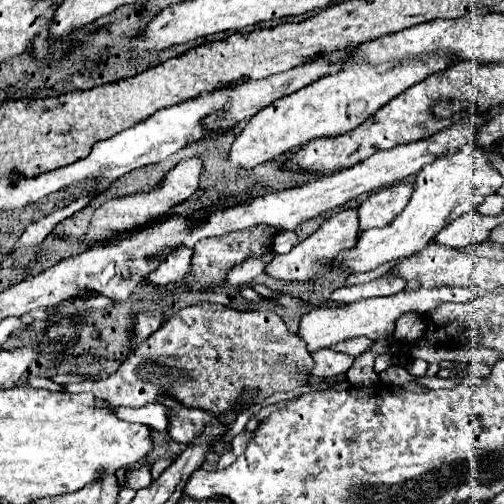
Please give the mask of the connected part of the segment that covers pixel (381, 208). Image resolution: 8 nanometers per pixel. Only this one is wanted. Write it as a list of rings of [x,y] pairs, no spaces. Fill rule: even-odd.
[[[402,181],[372,193],[360,205],[362,231],[372,229],[372,227],[388,225],[406,207],[412,193],[414,193],[414,185],[412,183],[402,183]]]

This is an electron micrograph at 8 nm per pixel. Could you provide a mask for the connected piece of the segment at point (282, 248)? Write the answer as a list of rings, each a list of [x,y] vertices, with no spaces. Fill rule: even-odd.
[[[283,231],[275,236],[272,249],[276,254],[286,254],[297,244],[298,238],[294,231]]]

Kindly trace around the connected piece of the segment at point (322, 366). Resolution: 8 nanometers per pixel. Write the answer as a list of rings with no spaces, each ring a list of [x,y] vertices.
[[[322,349],[318,353],[312,355],[314,357],[314,375],[316,377],[332,377],[332,375],[340,375],[346,373],[354,359],[346,357],[344,353],[338,353],[334,349]]]

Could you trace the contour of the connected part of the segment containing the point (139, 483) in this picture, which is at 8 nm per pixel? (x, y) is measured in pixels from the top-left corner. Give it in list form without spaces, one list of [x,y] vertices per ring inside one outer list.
[[[140,467],[140,469],[134,469],[128,473],[128,479],[126,479],[126,485],[132,487],[132,489],[142,489],[142,487],[148,487],[152,483],[152,477],[150,477],[150,467]]]

